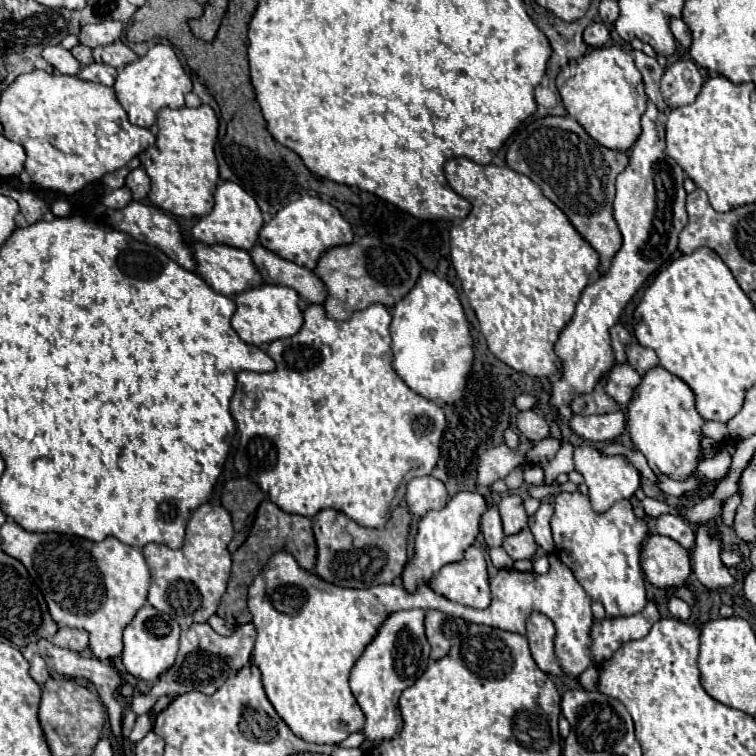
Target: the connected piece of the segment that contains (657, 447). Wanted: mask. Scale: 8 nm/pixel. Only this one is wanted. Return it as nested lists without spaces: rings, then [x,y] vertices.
[[[656,366],[642,376],[642,382],[634,390],[626,412],[628,434],[656,474],[666,474],[674,480],[686,480],[696,470],[700,462],[700,428],[704,420],[694,408],[694,394],[686,382],[662,366]]]

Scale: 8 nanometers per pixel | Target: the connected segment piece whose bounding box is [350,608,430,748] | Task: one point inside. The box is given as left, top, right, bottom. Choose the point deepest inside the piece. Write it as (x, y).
(395, 659)

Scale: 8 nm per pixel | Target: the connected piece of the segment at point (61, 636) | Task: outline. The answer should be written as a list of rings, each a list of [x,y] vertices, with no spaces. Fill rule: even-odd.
[[[60,628],[52,642],[60,648],[68,648],[72,652],[84,652],[88,650],[88,632],[76,630],[76,628]]]

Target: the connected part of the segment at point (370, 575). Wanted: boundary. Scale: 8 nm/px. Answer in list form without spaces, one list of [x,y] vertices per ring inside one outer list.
[[[398,506],[392,512],[386,528],[374,530],[352,522],[348,516],[336,510],[322,510],[312,518],[314,538],[316,538],[316,576],[340,586],[340,588],[370,588],[376,584],[392,584],[402,576],[404,564],[408,562],[408,532],[410,532],[410,512]]]

